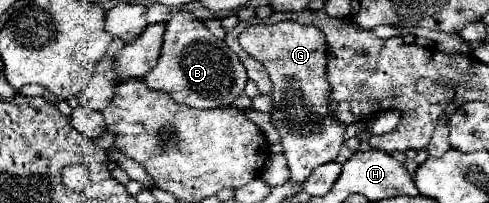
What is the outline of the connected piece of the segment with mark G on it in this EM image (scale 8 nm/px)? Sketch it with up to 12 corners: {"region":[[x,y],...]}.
{"region":[[285,20],[238,41],[273,82],[291,180],[335,160],[325,36]]}

